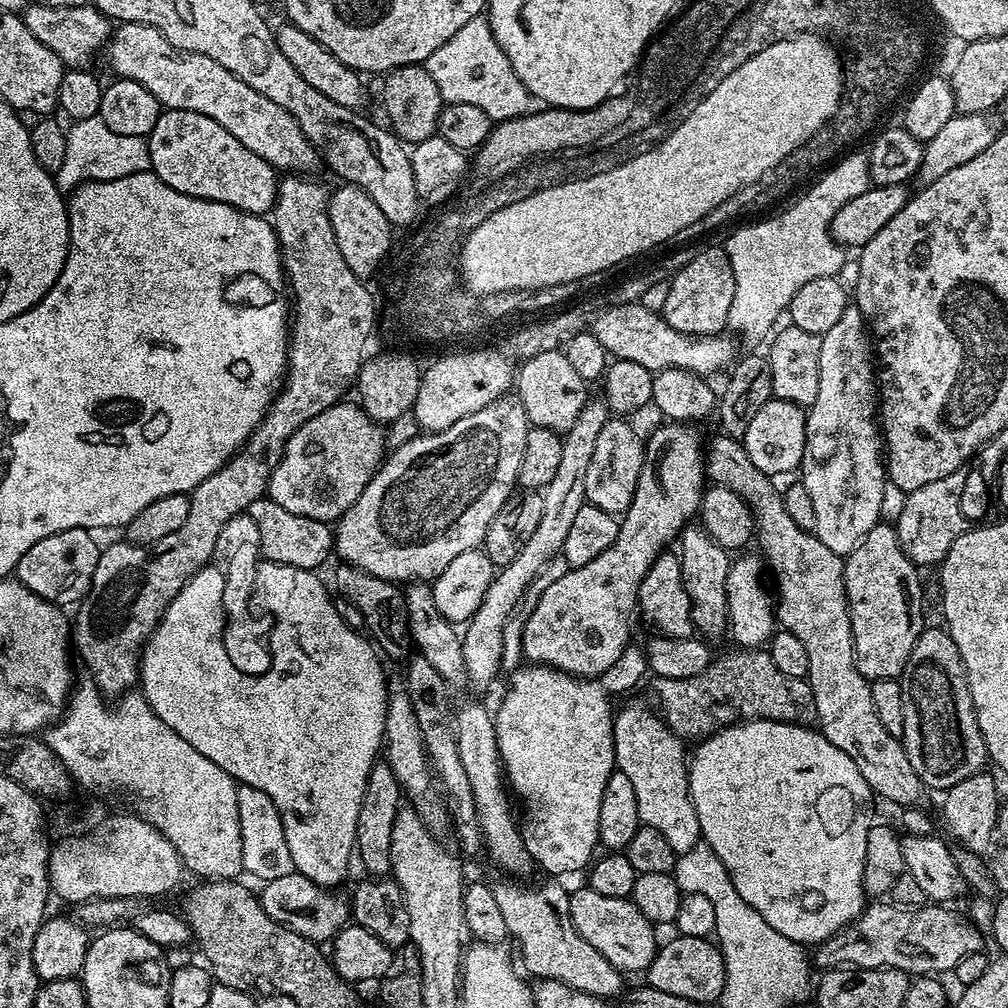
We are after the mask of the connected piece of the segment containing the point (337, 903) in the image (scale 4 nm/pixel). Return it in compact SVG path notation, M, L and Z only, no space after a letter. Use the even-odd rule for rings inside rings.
M294 871L282 878L274 878L259 889L260 905L274 922L294 930L294 934L302 934L302 938L317 942L328 942L335 937L341 928L350 920L350 904L339 896L339 891L319 888L310 878ZM325 940L325 941L324 941Z

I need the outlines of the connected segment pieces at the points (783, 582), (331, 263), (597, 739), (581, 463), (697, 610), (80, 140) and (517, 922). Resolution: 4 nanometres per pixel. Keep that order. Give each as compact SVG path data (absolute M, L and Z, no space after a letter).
M717 434L712 441L710 439L707 441L704 471L712 484L721 484L734 490L734 494L744 499L752 510L754 532L758 540L760 536L761 550L759 551L770 572L772 568L772 576L776 579L774 592L778 599L774 607L779 627L802 641L802 647L806 650L810 661L810 670L806 679L814 694L819 732L827 740L834 742L834 746L838 746L842 754L847 754L850 762L854 762L854 766L858 766L862 778L866 778L866 782L879 799L881 796L892 804L900 804L899 806L919 805L924 792L926 793L926 786L922 778L918 778L914 766L910 766L910 758L906 754L901 737L891 736L886 726L882 726L878 713L874 710L874 702L870 699L871 683L860 673L856 665L854 634L848 613L848 595L844 585L845 557L824 546L815 532L802 530L802 526L798 526L794 518L786 514L781 489L779 487L776 489L772 485L775 484L773 477L762 474L762 470L758 470L758 466L750 462L750 454L746 454L743 443L737 437Z
M308 174L285 175L280 180L270 213L270 223L280 243L280 263L284 265L286 284L290 289L290 339L288 370L282 381L283 387L268 408L268 415L252 431L243 449L190 493L190 514L186 522L174 530L174 534L162 538L162 542L147 546L121 542L105 547L98 558L98 566L94 566L94 578L90 582L88 595L78 605L80 613L76 620L74 616L70 640L88 667L87 675L105 697L119 698L139 681L140 653L148 637L160 624L160 619L178 590L182 590L185 582L198 570L209 567L222 526L226 526L230 518L245 515L254 501L267 493L272 468L278 466L286 450L286 442L290 442L294 433L310 422L310 418L341 403L343 396L340 395L347 388L351 389L359 377L360 365L366 359L364 347L376 328L376 300L371 290L364 285L367 283L356 276L350 266L346 266L346 258L342 258L342 250L338 250L338 238L334 238L334 226L330 226L329 189L324 189L312 179L316 178Z
M630 646L624 651L622 658L618 658L618 662L614 662L614 666L610 666L610 670L606 670L598 678L572 676L569 672L561 672L558 668L548 668L544 664L528 664L515 669L511 673L512 681L509 682L508 689L505 690L504 697L500 700L500 709L495 709L494 712L500 763L503 775L506 777L510 788L510 783L512 783L513 790L524 799L524 816L528 821L525 824L523 821L522 835L526 850L530 854L533 865L537 869L541 868L542 871L549 872L549 877L562 878L560 876L566 875L567 872L576 872L579 868L581 870L587 869L594 859L594 853L597 851L595 848L598 848L600 839L598 834L598 810L602 806L602 790L606 790L606 782L610 778L610 774L617 771L616 755L614 754L614 734L612 733L614 707L612 708L608 702L608 692L630 691L643 676L646 676L647 672L648 657L645 649L643 647L636 648L636 646Z
M592 398L578 414L574 426L563 435L562 457L557 473L542 489L542 515L537 529L526 545L515 555L514 561L503 565L492 577L486 590L486 598L482 598L482 606L478 606L462 632L460 646L464 659L463 675L478 687L484 688L499 672L502 672L504 654L504 627L516 609L520 607L520 599L528 591L530 582L540 576L546 565L555 559L564 549L567 533L571 529L575 515L581 510L585 498L586 473L590 466L591 455L594 454L598 436L610 418L610 413L603 399Z
M689 526L678 537L678 555L682 582L692 607L693 629L705 641L713 642L728 630L728 607L726 606L726 578L730 563L729 549L718 546L716 539L699 526Z
M99 116L75 121L71 127L67 129L66 155L62 157L62 166L58 166L54 174L61 192L71 194L90 180L126 178L130 174L151 169L150 150L145 137L114 134L114 130L110 130L110 126L106 126L106 122L102 122Z
M506 878L500 879L504 880L491 885L492 893L494 898L497 899L498 907L501 909L501 915L505 919L508 933L514 940L516 938L522 962L525 968L533 975L532 977L535 979L560 981L564 985L582 990L591 994L591 996L601 996L607 1000L613 999L612 996L616 995L622 988L623 973L620 973L612 963L607 962L606 958L594 946L590 945L590 942L586 942L586 938L582 938L578 934L578 930L570 918L569 891L558 885L561 883L554 880L548 880L546 884L525 888L522 885L524 883L521 881Z

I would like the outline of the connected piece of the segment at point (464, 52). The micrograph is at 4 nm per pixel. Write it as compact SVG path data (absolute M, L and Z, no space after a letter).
M483 15L470 18L470 22L450 38L450 42L438 46L438 50L430 54L426 67L445 104L466 102L470 106L478 106L486 110L494 122L522 116L529 111L530 97L526 86L522 86L518 74L514 74L510 58L506 58L502 46L498 46Z

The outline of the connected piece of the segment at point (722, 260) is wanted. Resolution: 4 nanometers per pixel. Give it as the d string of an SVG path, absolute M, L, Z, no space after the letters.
M720 246L704 248L689 264L681 263L675 276L672 277L668 285L666 306L662 315L666 323L674 326L674 330L687 336L715 336L723 333L728 327L730 302L734 302L734 270L730 270L728 253Z

